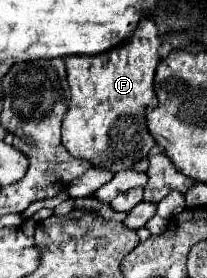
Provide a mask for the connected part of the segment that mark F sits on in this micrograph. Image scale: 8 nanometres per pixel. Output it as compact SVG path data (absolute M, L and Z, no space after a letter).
M142 18L138 30L134 32L132 40L126 46L118 46L110 52L98 56L70 56L66 58L66 72L68 72L68 86L70 86L70 104L62 124L62 144L64 148L82 160L88 160L94 168L110 170L112 174L124 172L134 168L136 162L148 158L150 150L154 148L154 138L146 126L146 110L156 106L154 94L154 74L156 66L160 64L160 34L150 18Z

